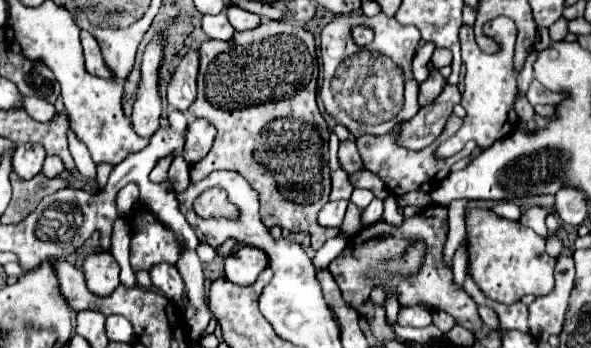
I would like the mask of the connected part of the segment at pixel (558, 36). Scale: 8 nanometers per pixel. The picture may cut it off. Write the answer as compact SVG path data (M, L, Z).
M560 17L552 27L550 27L550 39L552 41L562 41L568 33L568 21L564 17Z

